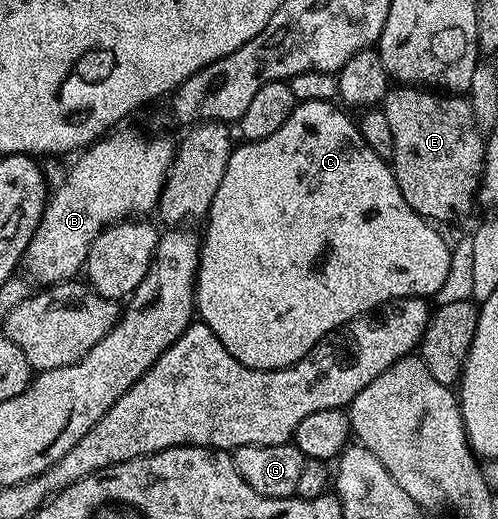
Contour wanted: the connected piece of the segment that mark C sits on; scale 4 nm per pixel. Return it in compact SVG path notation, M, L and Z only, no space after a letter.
M303 100L294 107L291 117L287 117L287 121L283 121L283 125L279 125L279 129L271 133L271 137L250 139L234 146L227 161L227 173L223 173L223 182L215 193L215 201L211 201L197 266L195 311L200 322L206 323L211 333L215 333L219 341L223 341L223 349L227 349L227 353L231 353L235 361L251 369L274 371L298 363L322 337L330 335L337 327L355 317L366 315L368 311L376 311L394 299L425 299L436 296L451 272L450 244L445 244L444 237L436 231L438 228L430 220L415 213L415 209L411 209L411 205L403 201L403 197L397 193L392 166L381 159L375 149L366 145L360 126L354 120L352 123L340 109L342 110L333 101Z

